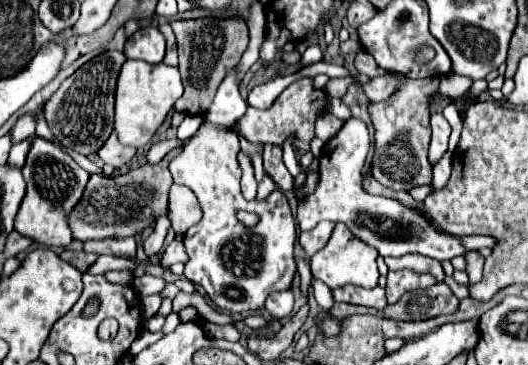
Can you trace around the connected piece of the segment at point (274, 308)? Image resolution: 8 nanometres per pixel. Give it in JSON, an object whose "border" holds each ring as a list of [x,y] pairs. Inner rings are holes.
{"border":[[[290,289],[288,291],[276,291],[266,299],[266,311],[276,319],[290,315],[292,307],[294,307],[294,295]]]}

